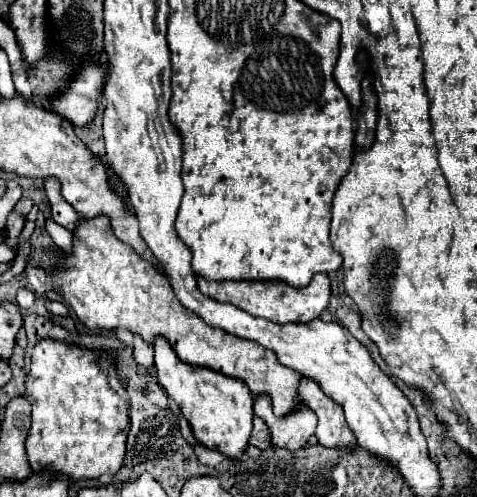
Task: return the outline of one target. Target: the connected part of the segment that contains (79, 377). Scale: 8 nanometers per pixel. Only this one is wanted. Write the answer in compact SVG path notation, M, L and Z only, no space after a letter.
M52 339L36 343L34 353L32 353L30 373L28 373L28 379L26 379L26 399L32 405L32 429L30 429L28 439L26 439L26 451L28 451L28 461L30 461L30 467L32 467L34 473L48 471L52 475L66 475L70 481L84 481L84 479L98 479L104 473L116 475L120 471L122 461L124 461L124 451L126 451L126 435L128 435L128 429L130 429L130 417L128 417L130 403L128 403L128 397L126 397L124 385L120 383L120 379L116 375L112 355L98 353L98 357L96 357L94 353L90 353L86 349L80 349L76 345L66 345L62 341L52 341Z

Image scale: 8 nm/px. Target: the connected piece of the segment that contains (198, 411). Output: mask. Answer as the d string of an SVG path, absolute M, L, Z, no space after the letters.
M156 339L154 351L158 383L188 419L196 441L208 449L224 453L230 459L240 459L248 447L254 417L254 397L248 387L240 379L220 375L218 371L180 363L172 347L168 347L162 339Z

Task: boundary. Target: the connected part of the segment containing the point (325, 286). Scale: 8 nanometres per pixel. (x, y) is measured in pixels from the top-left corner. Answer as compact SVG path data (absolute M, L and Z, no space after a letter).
M314 275L306 287L292 287L284 281L202 281L198 279L198 289L222 303L232 303L254 317L264 317L274 323L290 323L290 321L312 321L322 315L330 301L330 279L328 275Z

